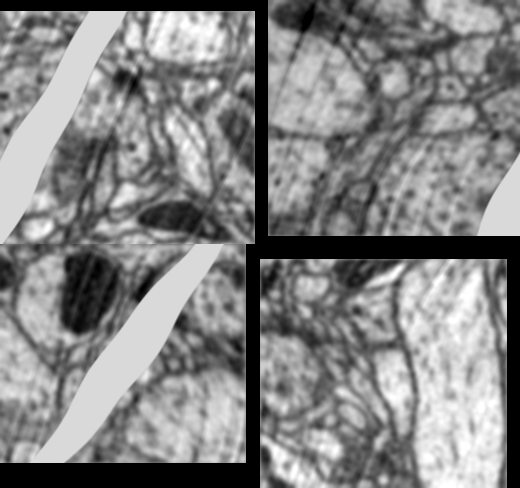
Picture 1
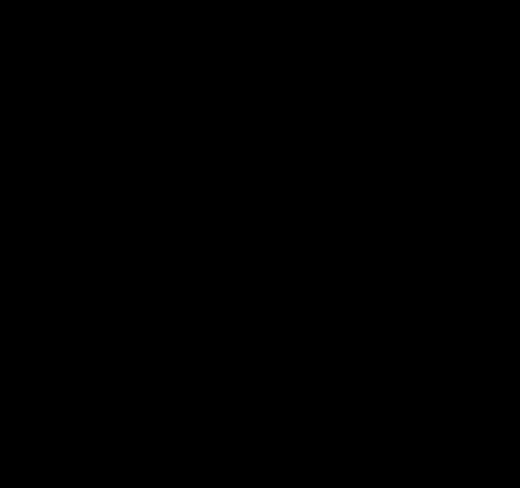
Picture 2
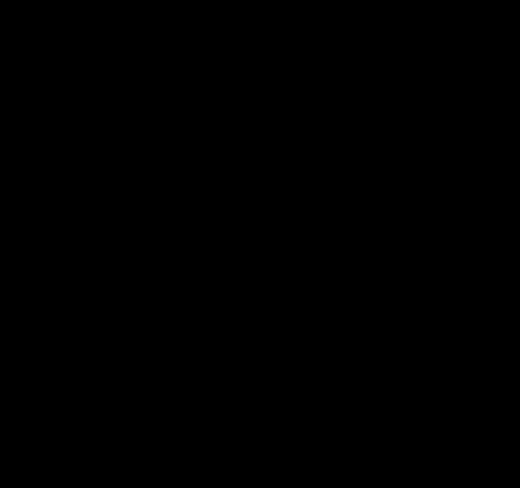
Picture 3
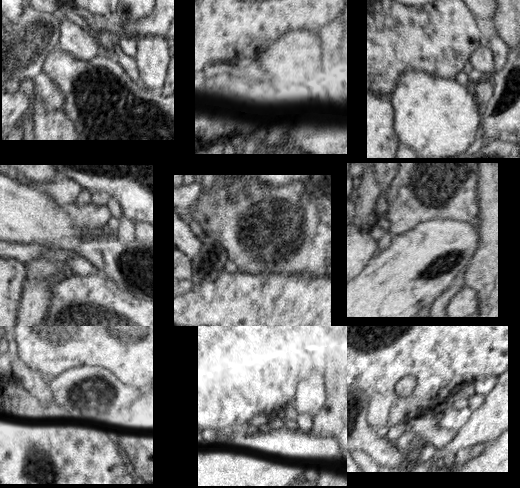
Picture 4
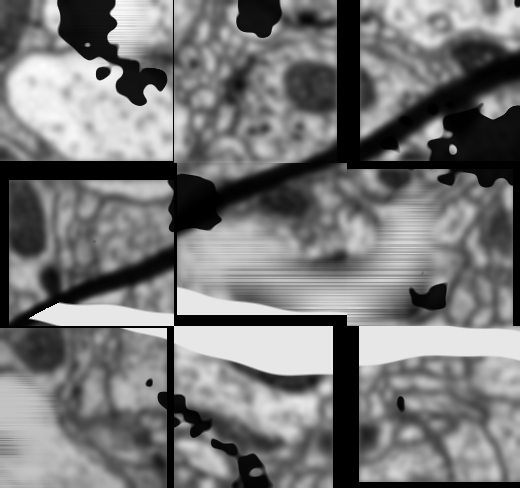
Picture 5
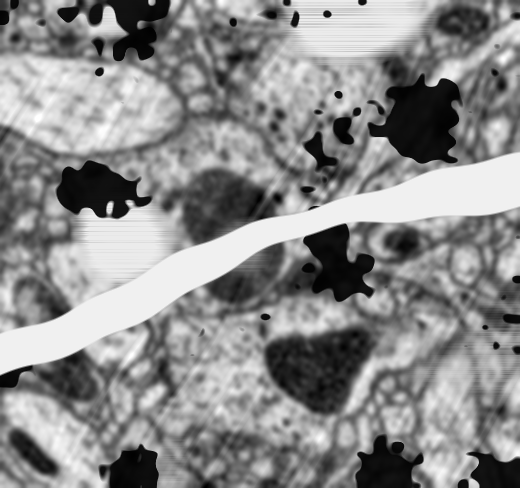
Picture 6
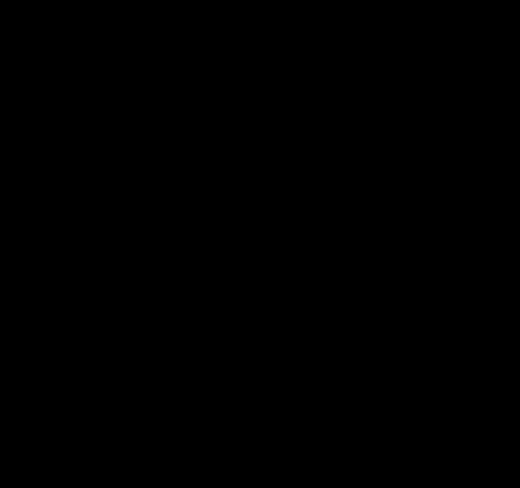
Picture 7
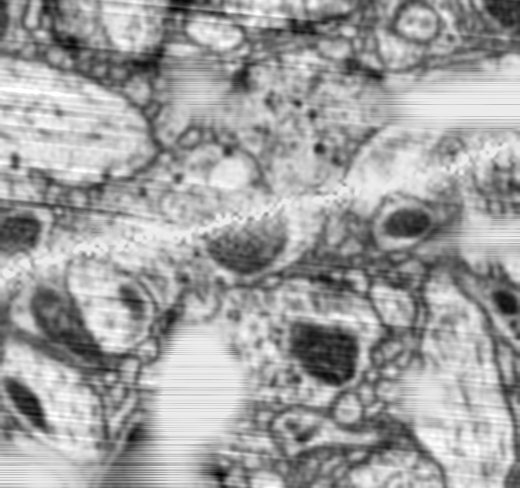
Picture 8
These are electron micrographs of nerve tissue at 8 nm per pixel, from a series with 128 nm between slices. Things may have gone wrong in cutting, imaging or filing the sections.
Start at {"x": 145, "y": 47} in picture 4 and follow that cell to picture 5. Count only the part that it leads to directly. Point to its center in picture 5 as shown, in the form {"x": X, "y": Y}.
{"x": 362, "y": 237}

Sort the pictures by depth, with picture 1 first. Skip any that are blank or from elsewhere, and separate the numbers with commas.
1, 8, 6, 5, 4

